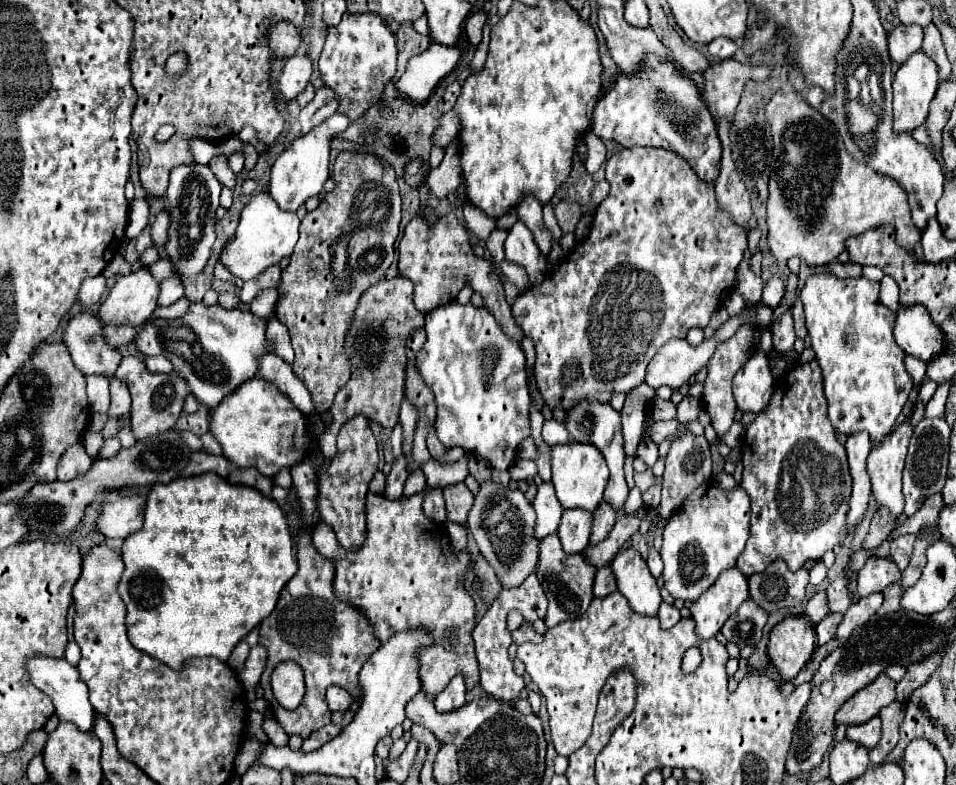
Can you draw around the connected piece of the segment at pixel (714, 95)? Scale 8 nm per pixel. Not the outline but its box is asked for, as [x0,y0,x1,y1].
[697,59,771,123]

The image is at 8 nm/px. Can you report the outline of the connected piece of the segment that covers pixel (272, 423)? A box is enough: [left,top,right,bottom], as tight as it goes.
[209,377,311,477]

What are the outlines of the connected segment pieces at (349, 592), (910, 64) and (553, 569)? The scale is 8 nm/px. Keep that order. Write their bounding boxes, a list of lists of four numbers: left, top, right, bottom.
[[311,492,479,699],[893,51,939,133],[537,535,595,627]]

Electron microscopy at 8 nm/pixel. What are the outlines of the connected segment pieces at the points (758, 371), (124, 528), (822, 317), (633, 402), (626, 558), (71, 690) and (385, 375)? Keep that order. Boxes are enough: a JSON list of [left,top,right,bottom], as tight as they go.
[[733,353,773,413],[97,493,145,539],[799,273,913,445],[621,383,655,455],[609,551,661,617],[25,655,95,731],[319,277,425,457]]

